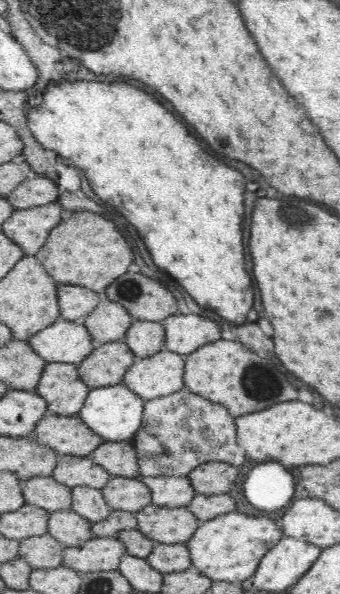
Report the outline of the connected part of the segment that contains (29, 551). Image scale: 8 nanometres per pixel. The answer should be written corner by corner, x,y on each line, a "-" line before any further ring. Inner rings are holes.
46,533
19,540
18,553
33,569
54,569
62,566
64,548
65,546
56,538

